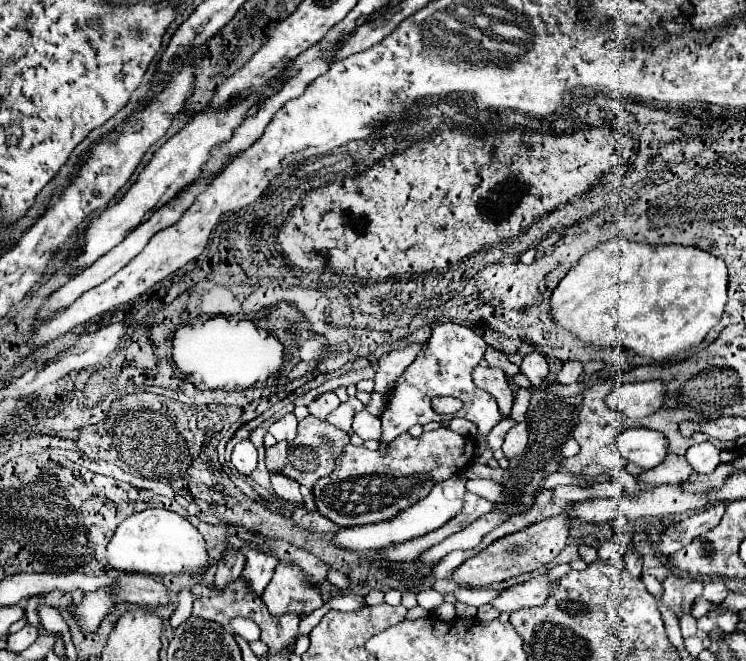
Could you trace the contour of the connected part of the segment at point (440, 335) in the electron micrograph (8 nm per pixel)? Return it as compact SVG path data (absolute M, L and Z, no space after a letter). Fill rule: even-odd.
M453 321L439 323L433 329L429 343L419 351L415 361L405 369L405 373L397 381L397 387L391 393L391 399L385 407L385 411L381 413L381 423L383 423L383 437L381 439L393 441L401 433L407 433L413 425L425 425L431 421L445 421L445 419L453 419L453 417L463 417L463 419L473 421L479 427L479 433L475 436L476 454L473 461L487 463L493 457L493 453L485 445L485 435L491 431L493 425L497 425L501 421L501 413L499 413L493 397L489 397L489 393L477 389L471 379L471 371L483 359L485 351L487 351L485 341L471 327L459 325ZM439 395L457 397L457 399L461 399L463 407L455 415L439 415L431 407L431 399L439 397Z

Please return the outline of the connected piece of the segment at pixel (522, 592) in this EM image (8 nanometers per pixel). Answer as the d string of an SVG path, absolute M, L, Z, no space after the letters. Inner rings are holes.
M537 575L529 581L515 583L505 591L501 591L499 597L493 599L491 607L495 607L497 611L509 611L509 613L519 611L523 607L541 607L545 605L549 593L555 589L553 583L555 581L551 581L547 575Z

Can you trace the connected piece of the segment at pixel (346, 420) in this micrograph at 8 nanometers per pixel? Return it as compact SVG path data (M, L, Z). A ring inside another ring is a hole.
M351 397L347 403L341 403L329 417L327 421L333 423L337 429L343 429L347 433L351 433L351 423L353 423L353 415L359 413L365 405L357 399L357 397Z

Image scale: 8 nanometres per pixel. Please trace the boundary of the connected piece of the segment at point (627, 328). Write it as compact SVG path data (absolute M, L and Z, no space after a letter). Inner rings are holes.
M615 237L581 257L581 261L563 277L551 295L549 317L553 323L573 333L585 347L609 349L621 345L639 357L663 365L685 351L703 343L707 333L721 321L727 303L727 267L721 259L681 245L643 245Z

